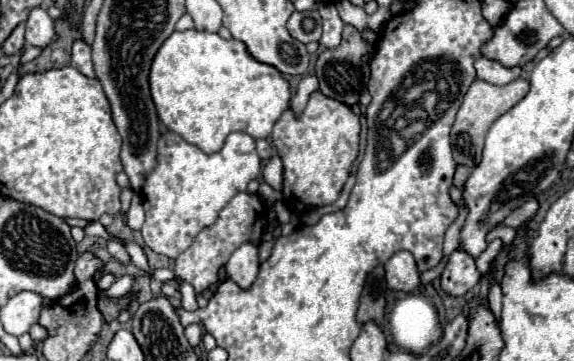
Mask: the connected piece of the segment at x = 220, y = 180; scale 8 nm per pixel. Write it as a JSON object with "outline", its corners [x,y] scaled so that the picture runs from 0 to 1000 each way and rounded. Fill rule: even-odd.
{"outline":[[[287,366],[274,399],[274,460],[256,482],[246,526],[253,620],[253,676],[294,715],[308,715],[322,687],[333,681],[336,659],[361,626],[368,626],[382,582],[416,532],[430,526],[430,510],[455,476],[455,443],[444,416],[444,388],[427,366],[406,366],[389,416],[361,432],[343,404],[322,393],[305,366]]]}

